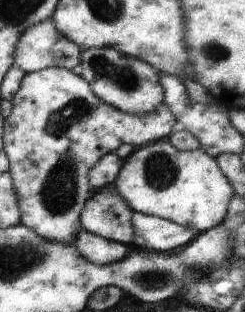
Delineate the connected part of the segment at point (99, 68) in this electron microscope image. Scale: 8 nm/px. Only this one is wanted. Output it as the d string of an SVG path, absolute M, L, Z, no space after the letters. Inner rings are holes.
M86 49L83 51L83 61L78 67L80 77L83 77L91 91L98 99L133 115L147 115L153 113L157 107L164 103L164 89L157 75L156 69L144 60L135 59L133 56L123 55L114 49Z

